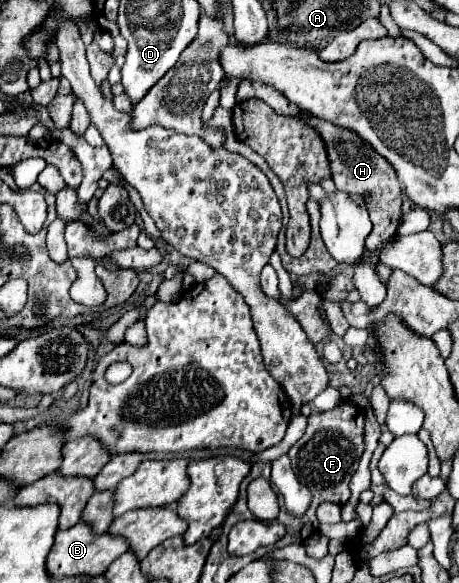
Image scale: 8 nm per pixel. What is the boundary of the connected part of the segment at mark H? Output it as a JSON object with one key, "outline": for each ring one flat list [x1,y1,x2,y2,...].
{"outline":[[303,111,311,125,321,133,325,145,327,145,327,153,329,153,329,161,331,161,331,173,333,173,333,181,337,187,345,187,345,191,355,193,355,195,369,195,369,215,373,221,373,231,369,235,369,239,375,239,375,251,383,247,385,241,391,239,391,235,397,231,397,225,401,221,401,183,395,177,395,171,391,169,391,165,377,155,363,139,359,139,353,131,335,127,333,123,327,123,323,119,317,119,313,115,309,115,307,111]]}

